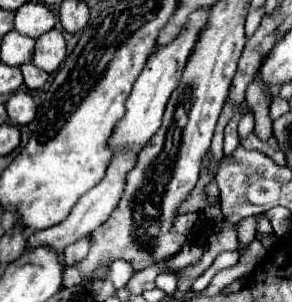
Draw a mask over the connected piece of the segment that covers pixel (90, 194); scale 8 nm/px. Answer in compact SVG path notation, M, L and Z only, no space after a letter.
M131 149L119 151L119 153L115 155L115 159L109 163L105 177L103 177L91 191L87 191L87 193L79 199L79 203L71 209L69 217L67 217L65 221L61 221L59 225L51 227L51 229L43 229L43 231L33 233L33 235L27 239L29 245L31 245L31 247L35 247L35 245L51 245L51 247L57 249L57 251L63 251L67 245L71 245L71 243L77 241L79 237L83 237L83 235L91 233L93 229L97 229L99 225L103 225L103 221L107 221L107 217L111 215L111 211L119 205L119 197L123 195L127 173L129 173L129 171L133 169L133 165L137 163L137 157L139 157L139 155L135 155L135 151L131 151Z

